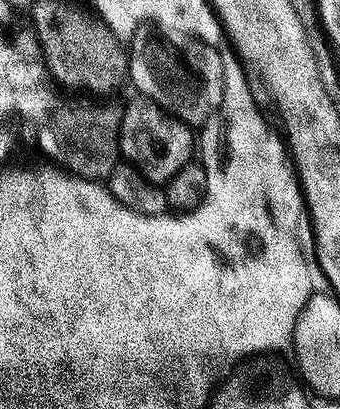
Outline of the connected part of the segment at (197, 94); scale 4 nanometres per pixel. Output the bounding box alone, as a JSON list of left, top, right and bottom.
[128,27,224,127]

